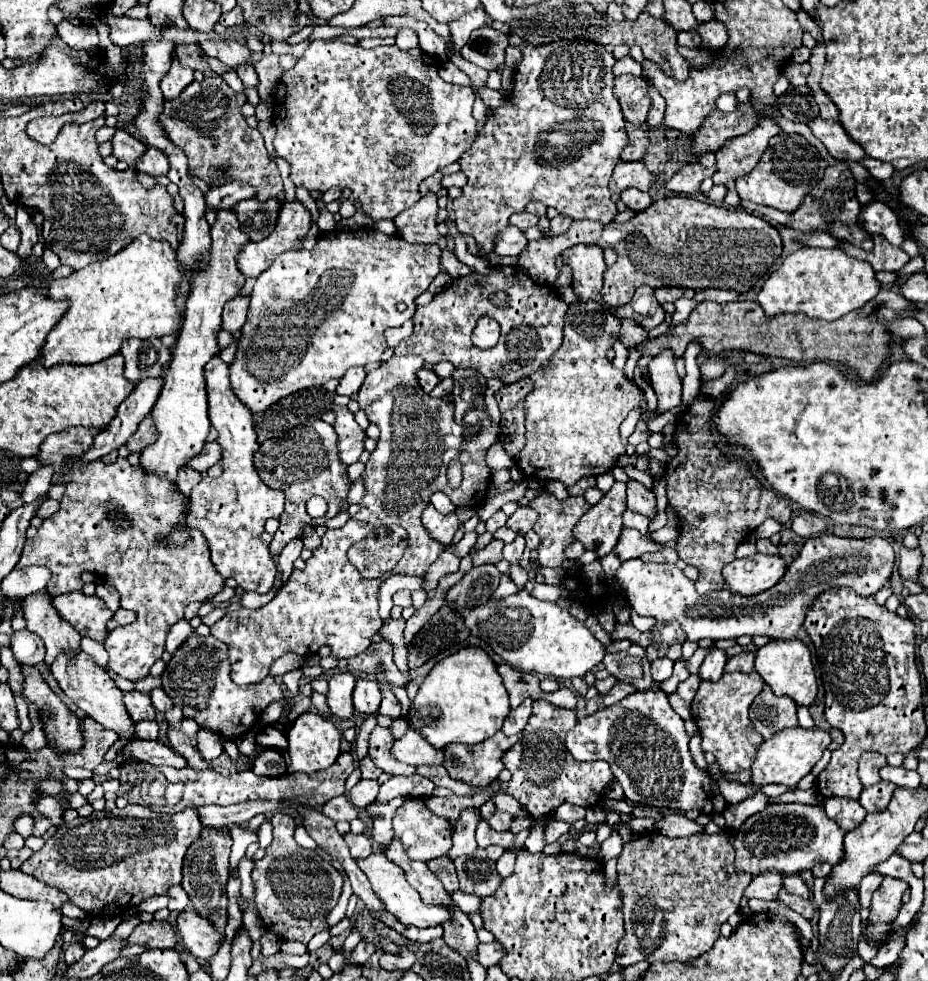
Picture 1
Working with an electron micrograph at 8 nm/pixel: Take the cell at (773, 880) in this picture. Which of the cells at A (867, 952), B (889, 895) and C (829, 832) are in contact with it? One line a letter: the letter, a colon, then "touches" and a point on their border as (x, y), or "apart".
A: apart
B: apart
C: touches (770, 869)

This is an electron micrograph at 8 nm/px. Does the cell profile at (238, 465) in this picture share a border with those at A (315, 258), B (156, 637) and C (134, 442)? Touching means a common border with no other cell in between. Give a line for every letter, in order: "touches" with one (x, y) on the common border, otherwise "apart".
A: touches (236, 394)
B: touches (203, 538)
C: apart

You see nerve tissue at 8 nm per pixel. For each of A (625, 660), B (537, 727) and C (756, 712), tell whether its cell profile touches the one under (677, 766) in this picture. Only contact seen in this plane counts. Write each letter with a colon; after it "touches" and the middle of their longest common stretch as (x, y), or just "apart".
A: touches (644, 690)
B: touches (585, 761)
C: apart

